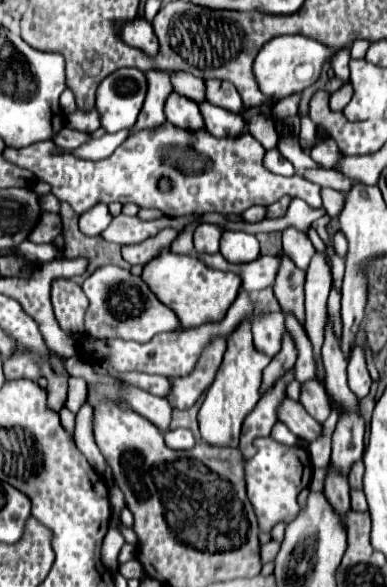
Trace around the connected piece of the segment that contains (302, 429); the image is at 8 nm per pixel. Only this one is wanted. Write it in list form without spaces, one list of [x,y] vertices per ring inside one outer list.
[[[291,398],[279,406],[279,422],[283,422],[297,438],[305,442],[313,442],[323,434],[323,424],[315,422],[311,414]]]

